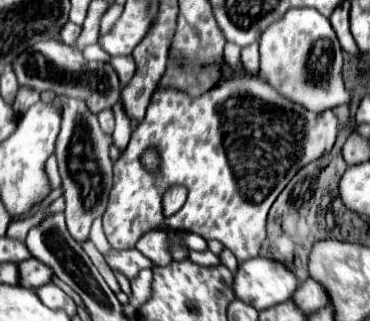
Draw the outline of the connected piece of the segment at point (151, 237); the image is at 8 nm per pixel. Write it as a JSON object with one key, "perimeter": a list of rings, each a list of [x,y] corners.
{"perimeter":[[[148,231],[137,241],[136,249],[149,258],[154,265],[163,267],[171,261],[165,241],[167,241],[165,231]]]}

